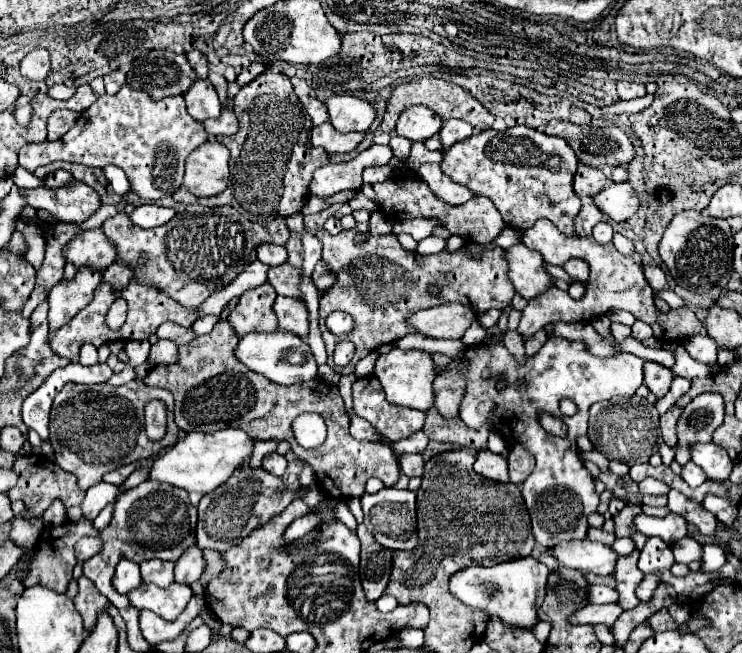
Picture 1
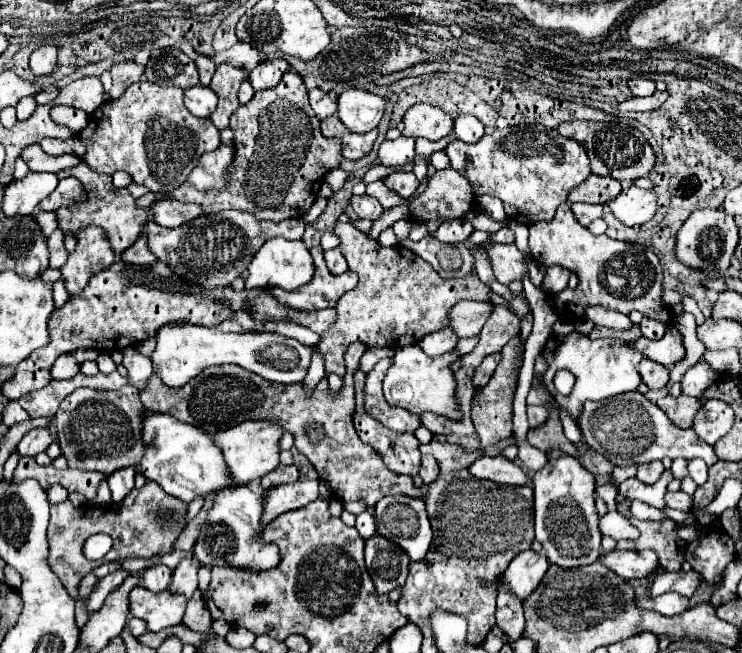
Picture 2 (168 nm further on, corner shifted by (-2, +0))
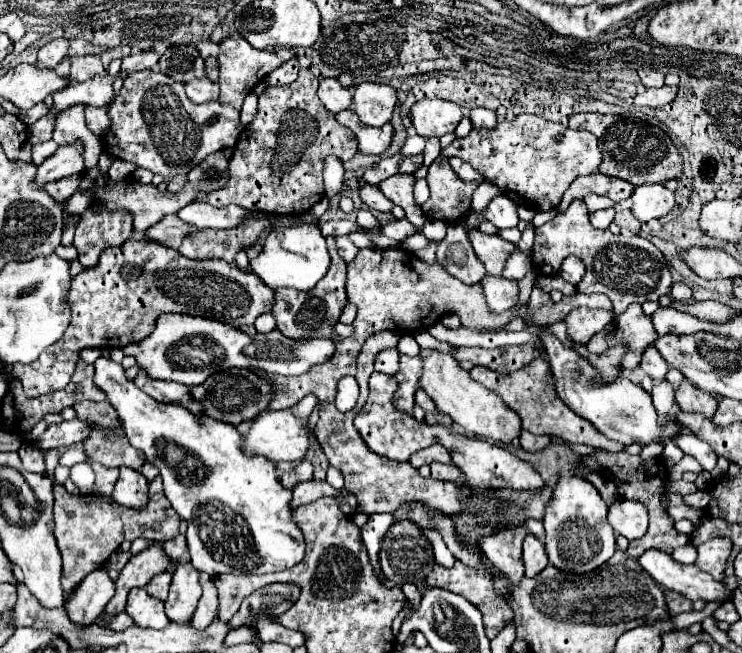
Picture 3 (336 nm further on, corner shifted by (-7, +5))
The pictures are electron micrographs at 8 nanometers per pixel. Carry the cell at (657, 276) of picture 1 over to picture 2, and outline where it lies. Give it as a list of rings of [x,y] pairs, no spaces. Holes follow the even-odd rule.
[[[684,295],[684,297],[682,297],[682,307],[684,307],[684,311],[688,311],[688,313],[692,313],[692,315],[696,317],[696,323],[702,323],[704,315],[698,311],[698,305],[696,305],[696,301],[694,301],[692,297]]]

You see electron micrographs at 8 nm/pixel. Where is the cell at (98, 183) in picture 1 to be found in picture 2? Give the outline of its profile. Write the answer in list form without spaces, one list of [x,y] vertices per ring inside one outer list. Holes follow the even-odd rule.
[[[78,163],[76,167],[70,167],[70,169],[62,169],[56,173],[60,179],[62,177],[76,177],[82,181],[82,185],[86,187],[88,191],[88,201],[80,203],[80,205],[74,205],[74,207],[68,207],[68,209],[58,209],[54,211],[56,213],[56,221],[58,221],[58,227],[64,231],[64,233],[72,233],[72,235],[78,235],[78,231],[82,231],[84,227],[90,227],[90,225],[96,225],[96,227],[102,227],[104,233],[106,233],[106,239],[110,241],[112,245],[112,251],[114,253],[122,253],[126,251],[134,241],[136,237],[140,235],[142,231],[142,223],[148,223],[152,219],[152,213],[148,209],[140,209],[134,205],[134,197],[126,191],[126,189],[116,189],[112,185],[112,177],[110,175],[100,175],[100,173],[94,173],[88,169],[86,163]]]

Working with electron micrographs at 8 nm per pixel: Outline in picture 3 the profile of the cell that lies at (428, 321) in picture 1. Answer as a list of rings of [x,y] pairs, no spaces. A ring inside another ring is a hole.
[[[487,274],[487,278],[483,278],[481,286],[483,286],[485,296],[487,296],[487,306],[495,314],[501,314],[501,312],[509,310],[519,300],[517,298],[519,296],[517,280],[507,280],[503,276],[495,278],[495,276]]]

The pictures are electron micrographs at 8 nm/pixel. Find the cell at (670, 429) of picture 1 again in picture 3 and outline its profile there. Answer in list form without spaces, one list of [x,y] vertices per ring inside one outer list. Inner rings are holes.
[[[683,380],[679,390],[675,392],[675,402],[685,412],[701,412],[707,418],[711,418],[717,410],[717,398],[697,390],[689,380]]]

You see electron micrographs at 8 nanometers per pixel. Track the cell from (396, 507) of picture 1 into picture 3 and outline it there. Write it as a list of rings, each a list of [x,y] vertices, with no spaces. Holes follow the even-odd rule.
[[[423,530],[423,534],[425,534],[425,536],[431,540],[431,544],[433,544],[433,554],[435,554],[437,564],[441,564],[441,566],[445,566],[445,568],[453,568],[455,558],[453,558],[453,554],[449,552],[449,548],[445,546],[445,542],[441,540],[439,532],[435,532],[435,530]]]

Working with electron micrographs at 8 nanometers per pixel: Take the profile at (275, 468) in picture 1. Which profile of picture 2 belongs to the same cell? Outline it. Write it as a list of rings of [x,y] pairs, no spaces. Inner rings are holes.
[[[280,463],[274,471],[270,471],[270,475],[262,477],[262,487],[270,489],[270,487],[280,485],[280,483],[294,483],[296,479],[298,479],[298,469],[294,465],[286,467]]]

